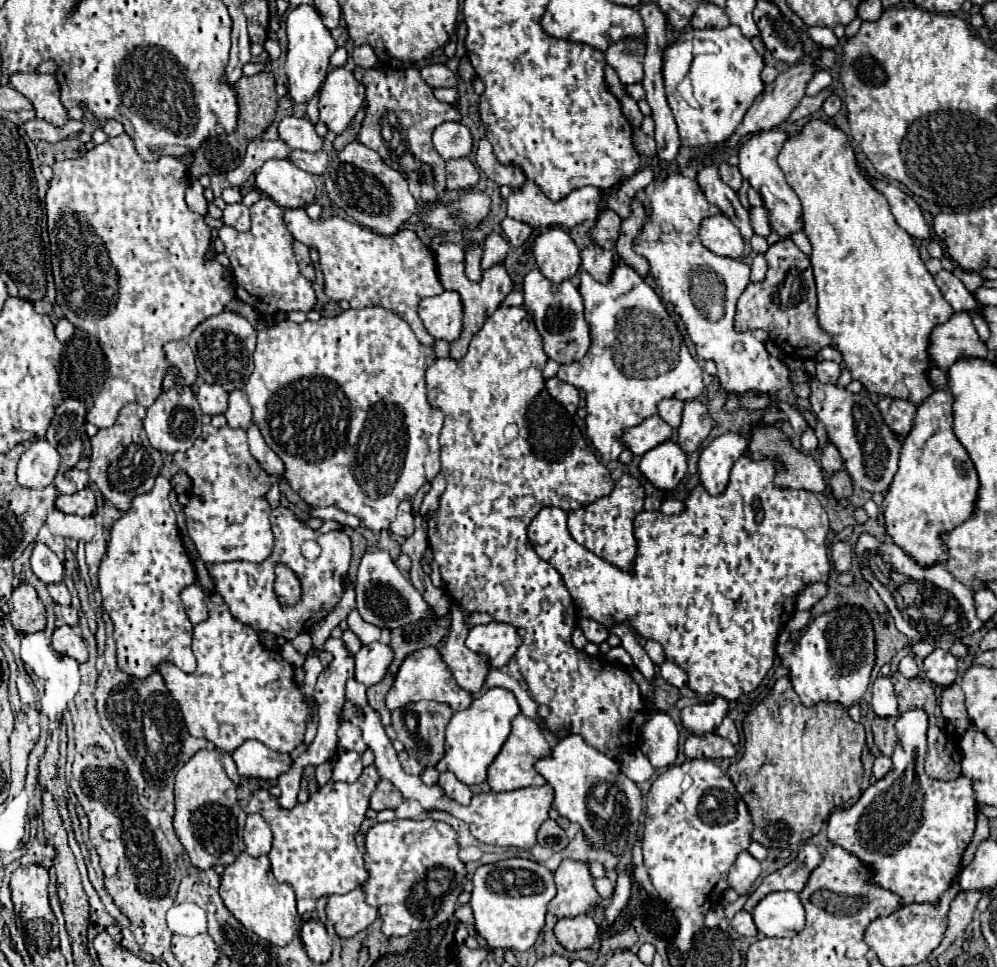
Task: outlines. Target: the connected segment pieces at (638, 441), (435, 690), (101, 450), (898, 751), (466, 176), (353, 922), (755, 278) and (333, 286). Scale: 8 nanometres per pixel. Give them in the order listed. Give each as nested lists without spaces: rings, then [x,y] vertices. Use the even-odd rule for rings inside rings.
[[[653,415],[643,423],[639,423],[637,427],[627,429],[621,441],[627,445],[627,449],[631,449],[635,455],[641,457],[649,449],[665,443],[671,437],[673,437],[673,429],[659,415]]]
[[[439,645],[437,647],[417,649],[417,651],[409,653],[403,659],[403,663],[401,663],[401,667],[399,667],[399,671],[395,675],[393,687],[387,693],[387,709],[393,711],[397,707],[403,707],[403,705],[409,705],[409,703],[415,703],[415,701],[421,701],[421,699],[431,699],[431,701],[447,703],[453,711],[467,709],[473,703],[473,695],[457,685],[457,681],[453,679],[449,667],[441,659]]]
[[[129,403],[121,409],[117,421],[109,429],[99,429],[97,435],[91,437],[91,465],[87,469],[89,479],[99,487],[105,501],[117,507],[119,511],[127,511],[129,503],[143,493],[149,493],[155,477],[163,467],[163,457],[157,449],[151,447],[145,429],[143,429],[145,407],[139,403]]]
[[[909,709],[895,721],[897,731],[897,745],[893,753],[893,769],[889,775],[873,783],[861,799],[843,811],[837,811],[827,821],[827,837],[831,843],[841,845],[843,849],[857,855],[861,861],[865,861],[869,867],[873,867],[875,877],[873,881],[897,895],[901,895],[903,903],[937,903],[945,889],[953,883],[953,879],[961,871],[961,853],[965,851],[967,843],[973,837],[975,831],[975,815],[977,815],[977,803],[973,797],[971,781],[965,777],[957,777],[953,781],[935,781],[925,775],[923,763],[925,763],[925,745],[927,745],[927,727],[929,727],[929,715],[921,709]]]
[[[451,159],[447,163],[447,189],[471,189],[479,181],[479,169],[467,159]]]
[[[363,887],[345,895],[331,895],[327,903],[327,919],[339,937],[355,937],[377,919],[377,909],[365,903]]]
[[[757,255],[751,263],[751,283],[759,283],[765,279],[765,271],[767,271],[767,261],[763,255]]]
[[[301,207],[285,209],[285,223],[297,241],[307,247],[317,247],[321,257],[321,271],[325,277],[325,295],[329,299],[347,299],[353,309],[373,305],[385,307],[397,317],[405,319],[421,343],[429,347],[435,343],[417,315],[417,305],[423,297],[441,295],[445,289],[439,283],[433,253],[415,231],[401,229],[387,237],[343,217],[313,221]]]

